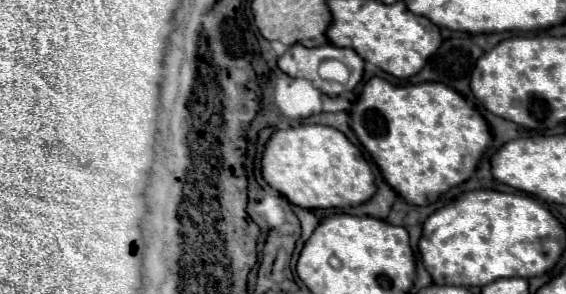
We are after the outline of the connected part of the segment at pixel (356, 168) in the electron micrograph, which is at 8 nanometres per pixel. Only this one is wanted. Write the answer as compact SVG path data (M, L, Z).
M320 124L276 130L262 154L262 176L294 206L308 210L358 206L376 192L372 170L362 152L340 130Z

